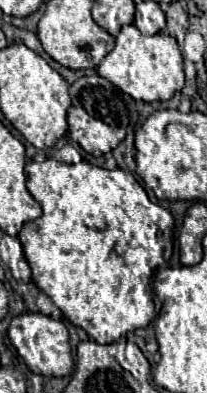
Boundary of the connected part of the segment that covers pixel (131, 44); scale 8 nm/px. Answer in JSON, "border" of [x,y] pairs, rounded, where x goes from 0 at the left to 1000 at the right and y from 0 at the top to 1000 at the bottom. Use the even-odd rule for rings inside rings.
{"border":[[[604,64],[575,79],[546,130],[478,160],[469,186],[643,252],[681,257],[807,257],[894,216],[884,145],[855,104],[807,84],[758,84],[729,94],[691,89],[652,64]]]}

